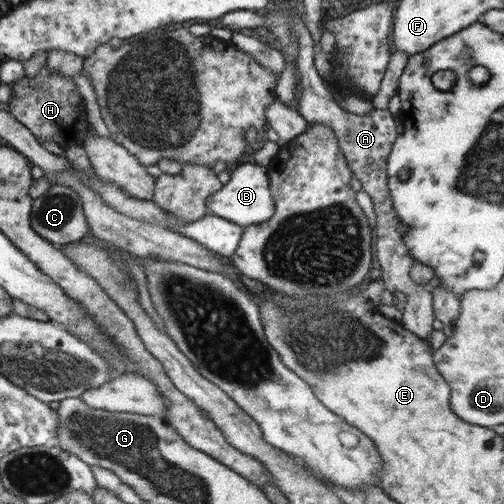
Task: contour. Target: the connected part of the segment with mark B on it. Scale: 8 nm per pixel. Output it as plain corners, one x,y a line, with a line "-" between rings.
254,162
242,163
231,171
228,181
223,183
222,188
209,198
206,209
211,215
246,227
265,222
273,214
273,201
268,189
265,167
260,167

